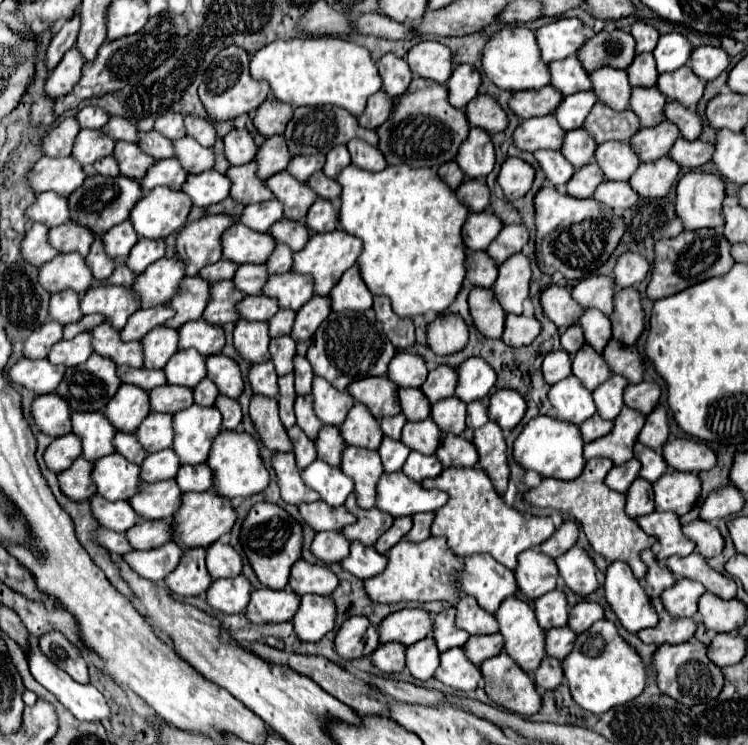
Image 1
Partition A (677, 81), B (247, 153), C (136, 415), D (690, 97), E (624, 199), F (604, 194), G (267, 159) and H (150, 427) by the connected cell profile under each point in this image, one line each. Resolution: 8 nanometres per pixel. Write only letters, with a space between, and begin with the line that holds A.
A D
B
C
E F
G
H

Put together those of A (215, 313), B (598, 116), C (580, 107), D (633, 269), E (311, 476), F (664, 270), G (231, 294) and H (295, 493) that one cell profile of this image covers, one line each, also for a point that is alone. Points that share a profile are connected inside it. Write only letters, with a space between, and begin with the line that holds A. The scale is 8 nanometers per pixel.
A G
B
C
D
E
F
H

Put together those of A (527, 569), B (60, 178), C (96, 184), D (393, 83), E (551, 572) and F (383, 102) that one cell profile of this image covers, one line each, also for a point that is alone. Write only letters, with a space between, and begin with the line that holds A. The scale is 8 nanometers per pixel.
A E
B
C
D
F

